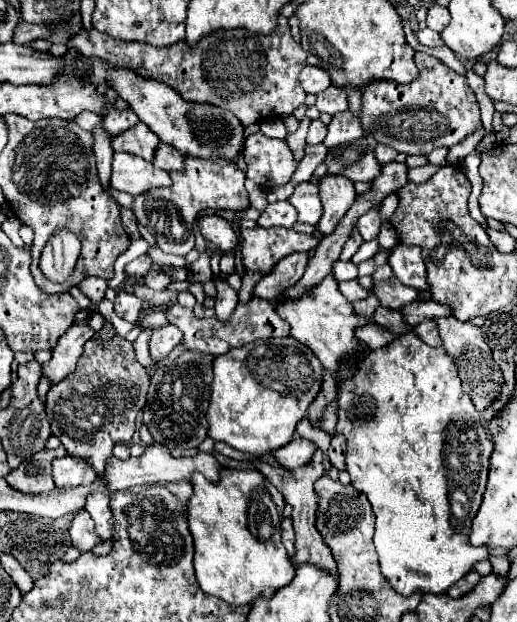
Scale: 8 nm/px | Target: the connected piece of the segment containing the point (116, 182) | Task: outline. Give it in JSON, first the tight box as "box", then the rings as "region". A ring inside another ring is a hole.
{"box":[110,153,170,195],"region":[[[114,153],[110,185],[118,191],[140,195],[148,189],[170,185],[170,175],[144,161],[142,157],[130,153]]]}

